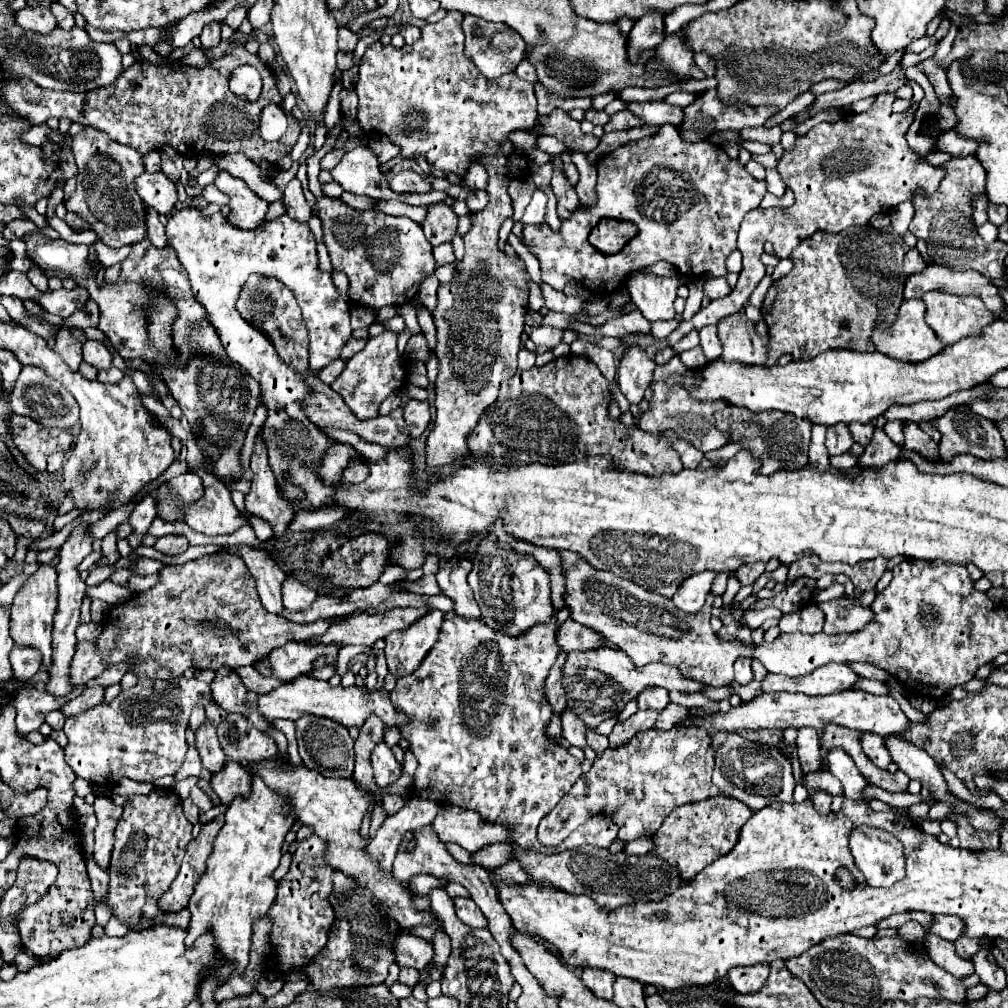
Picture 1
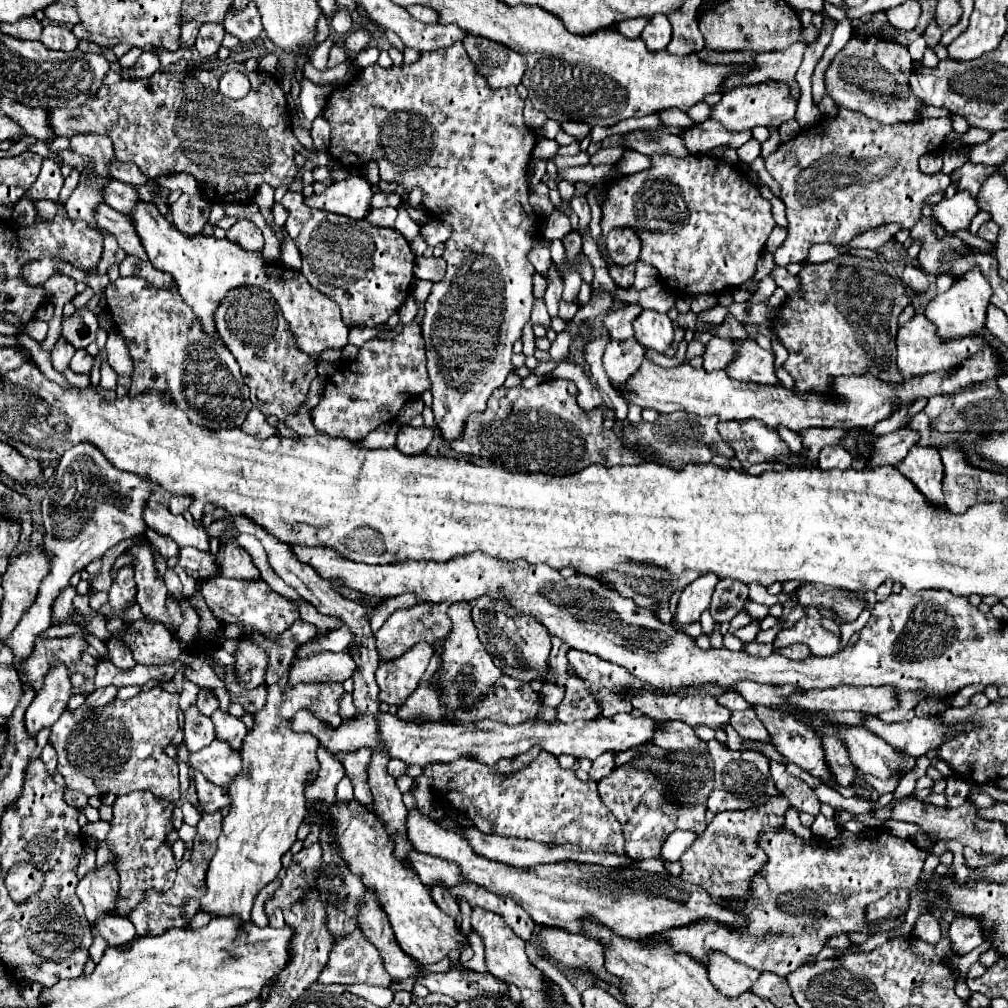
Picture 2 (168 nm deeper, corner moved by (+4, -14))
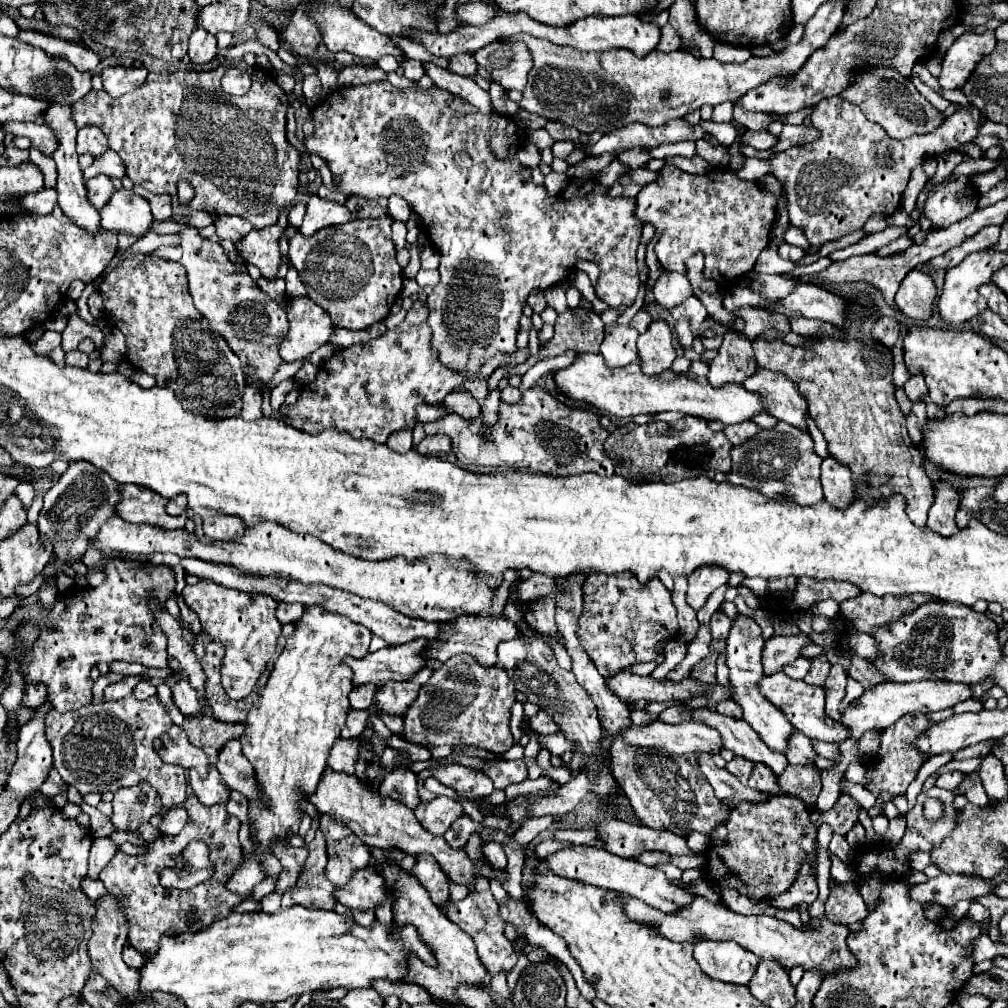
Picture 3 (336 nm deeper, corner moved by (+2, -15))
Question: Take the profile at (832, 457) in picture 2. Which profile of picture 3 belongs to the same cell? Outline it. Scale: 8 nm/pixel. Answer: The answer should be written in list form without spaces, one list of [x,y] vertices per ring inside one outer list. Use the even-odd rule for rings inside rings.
[[[827,457],[821,465],[821,485],[825,501],[835,509],[845,509],[855,499],[855,483],[851,481],[849,469],[841,467],[833,457]]]

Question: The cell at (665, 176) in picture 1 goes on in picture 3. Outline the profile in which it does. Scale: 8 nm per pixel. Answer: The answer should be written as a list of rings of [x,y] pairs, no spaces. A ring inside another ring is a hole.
[[[665,167],[659,171],[659,181],[649,183],[637,195],[637,217],[643,223],[653,223],[661,233],[655,243],[655,255],[663,269],[685,273],[685,259],[703,253],[705,277],[713,279],[721,287],[735,287],[739,277],[755,267],[759,253],[769,245],[769,231],[773,227],[779,197],[759,187],[755,181],[739,181],[731,171],[711,169],[705,175],[691,175],[677,167]]]

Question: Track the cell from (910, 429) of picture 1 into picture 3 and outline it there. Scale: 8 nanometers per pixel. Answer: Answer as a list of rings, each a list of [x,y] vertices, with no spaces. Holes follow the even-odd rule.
[[[939,481],[935,485],[935,501],[929,509],[929,521],[927,527],[941,537],[951,537],[959,529],[955,525],[955,513],[959,509],[959,495],[953,491],[945,481]]]

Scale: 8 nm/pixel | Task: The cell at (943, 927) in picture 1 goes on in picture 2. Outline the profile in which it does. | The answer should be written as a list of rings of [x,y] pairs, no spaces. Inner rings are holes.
[[[957,918],[951,922],[949,938],[953,954],[969,954],[973,948],[981,946],[983,932],[979,930],[979,922],[971,922],[971,918]]]

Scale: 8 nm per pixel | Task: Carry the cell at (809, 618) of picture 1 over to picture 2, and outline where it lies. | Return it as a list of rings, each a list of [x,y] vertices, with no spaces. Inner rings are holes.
[[[791,644],[791,646],[787,646],[787,648],[779,648],[777,652],[779,652],[779,654],[785,654],[785,656],[791,658],[791,660],[807,658],[807,654],[811,654],[811,652],[807,650],[807,646],[803,646],[803,644]]]

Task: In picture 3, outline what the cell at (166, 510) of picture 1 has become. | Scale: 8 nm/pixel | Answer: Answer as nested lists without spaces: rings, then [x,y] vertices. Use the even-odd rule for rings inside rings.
[[[177,495],[173,499],[169,499],[169,503],[165,505],[165,511],[169,515],[183,515],[187,511],[187,503],[185,503],[185,495]]]

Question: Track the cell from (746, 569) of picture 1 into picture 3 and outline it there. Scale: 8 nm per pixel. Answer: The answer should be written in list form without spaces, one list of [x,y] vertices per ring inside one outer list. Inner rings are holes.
[[[715,613],[713,617],[711,617],[711,623],[709,623],[709,627],[711,627],[711,637],[713,639],[725,639],[725,635],[729,633],[729,623],[731,623],[731,619],[727,619],[723,613]]]

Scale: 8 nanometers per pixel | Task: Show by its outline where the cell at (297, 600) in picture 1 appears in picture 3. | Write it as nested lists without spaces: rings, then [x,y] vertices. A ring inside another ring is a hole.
[[[209,579],[199,581],[195,585],[187,585],[181,591],[183,601],[193,609],[201,621],[201,629],[213,641],[221,641],[225,645],[225,663],[221,665],[223,687],[231,699],[245,699],[263,673],[267,661],[275,655],[277,637],[281,635],[281,623],[275,617],[277,601],[271,595],[263,593],[243,593],[211,583]]]

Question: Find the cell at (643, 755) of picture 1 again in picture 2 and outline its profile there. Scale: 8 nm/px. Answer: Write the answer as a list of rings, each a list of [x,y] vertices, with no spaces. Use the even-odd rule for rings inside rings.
[[[623,764],[619,768],[615,768],[609,776],[601,778],[597,782],[599,786],[599,796],[603,800],[603,804],[615,814],[615,818],[621,822],[623,826],[623,834],[625,834],[625,854],[631,856],[631,858],[659,858],[659,852],[663,848],[663,842],[665,838],[675,832],[675,830],[691,830],[695,834],[701,834],[705,830],[705,812],[707,812],[707,806],[705,804],[679,804],[669,788],[667,788],[667,782],[657,778],[651,770],[639,770],[637,766],[629,766],[629,764]]]

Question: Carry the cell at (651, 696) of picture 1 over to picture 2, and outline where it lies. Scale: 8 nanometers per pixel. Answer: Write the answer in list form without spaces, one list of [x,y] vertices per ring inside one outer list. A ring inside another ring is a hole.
[[[659,720],[653,744],[665,750],[685,750],[685,752],[701,752],[707,748],[707,744],[695,736],[693,728],[685,726],[679,720]]]

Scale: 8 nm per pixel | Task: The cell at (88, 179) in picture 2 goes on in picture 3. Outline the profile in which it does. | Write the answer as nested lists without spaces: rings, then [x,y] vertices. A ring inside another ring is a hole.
[[[87,125],[83,129],[79,129],[77,133],[77,151],[79,153],[91,153],[91,155],[103,155],[107,151],[107,141],[105,135],[99,127],[95,125]]]

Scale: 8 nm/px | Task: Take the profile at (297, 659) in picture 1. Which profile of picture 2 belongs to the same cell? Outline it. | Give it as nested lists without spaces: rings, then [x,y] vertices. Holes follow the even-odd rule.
[[[327,652],[315,654],[311,658],[295,658],[289,668],[289,686],[295,684],[323,684],[323,682],[343,682],[355,670],[355,662],[347,652]]]

